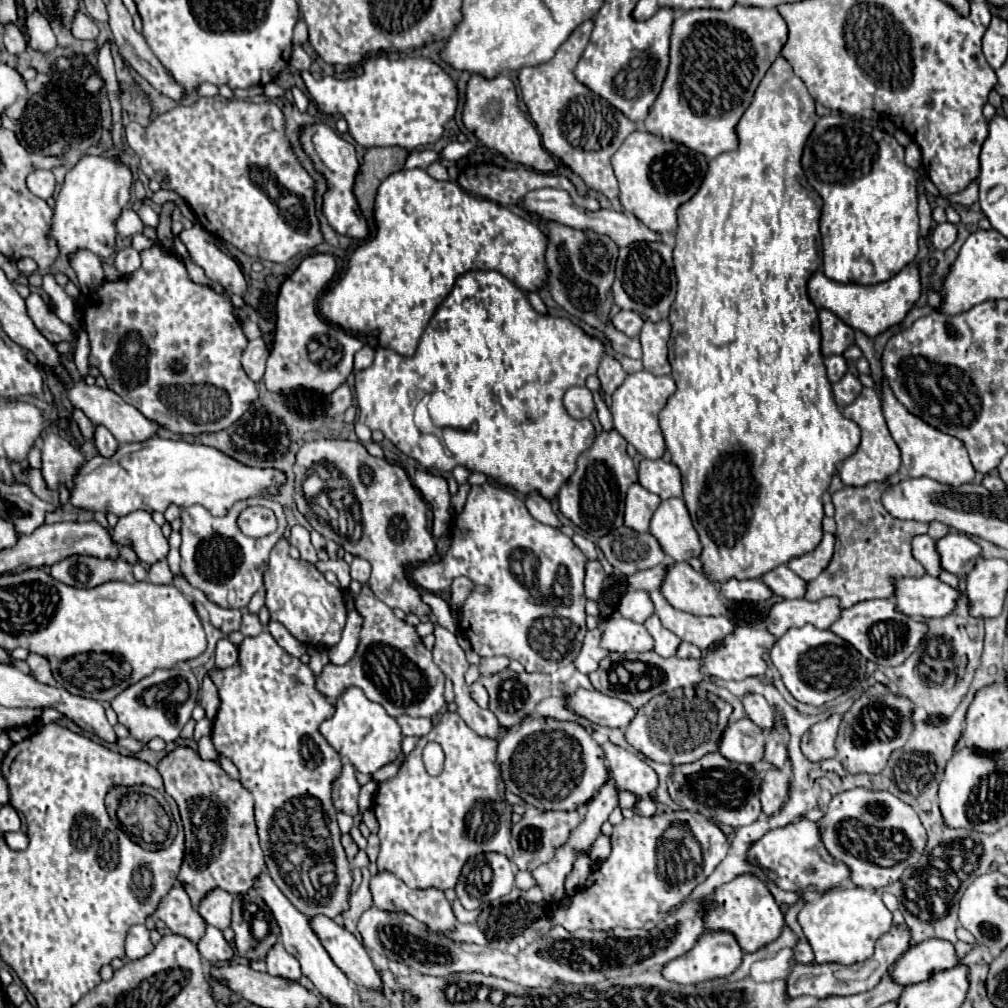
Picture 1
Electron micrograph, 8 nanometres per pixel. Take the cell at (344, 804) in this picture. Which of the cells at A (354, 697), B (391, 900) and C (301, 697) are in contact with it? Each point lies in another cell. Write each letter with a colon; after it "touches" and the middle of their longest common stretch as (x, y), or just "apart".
A: touches (350, 762)
B: apart
C: touches (332, 785)

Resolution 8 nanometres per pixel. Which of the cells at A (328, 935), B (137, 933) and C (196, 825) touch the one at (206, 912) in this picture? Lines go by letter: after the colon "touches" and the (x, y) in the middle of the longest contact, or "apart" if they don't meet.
A: apart
B: apart
C: touches (213, 888)

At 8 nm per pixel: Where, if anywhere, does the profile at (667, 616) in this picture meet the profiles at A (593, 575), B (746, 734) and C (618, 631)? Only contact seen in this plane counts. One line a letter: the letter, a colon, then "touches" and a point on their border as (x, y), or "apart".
A: apart
B: apart
C: apart

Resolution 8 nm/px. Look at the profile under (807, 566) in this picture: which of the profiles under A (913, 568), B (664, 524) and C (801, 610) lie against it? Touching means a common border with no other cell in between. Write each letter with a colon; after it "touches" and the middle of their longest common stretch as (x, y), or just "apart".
A: touches (829, 560)
B: apart
C: apart

